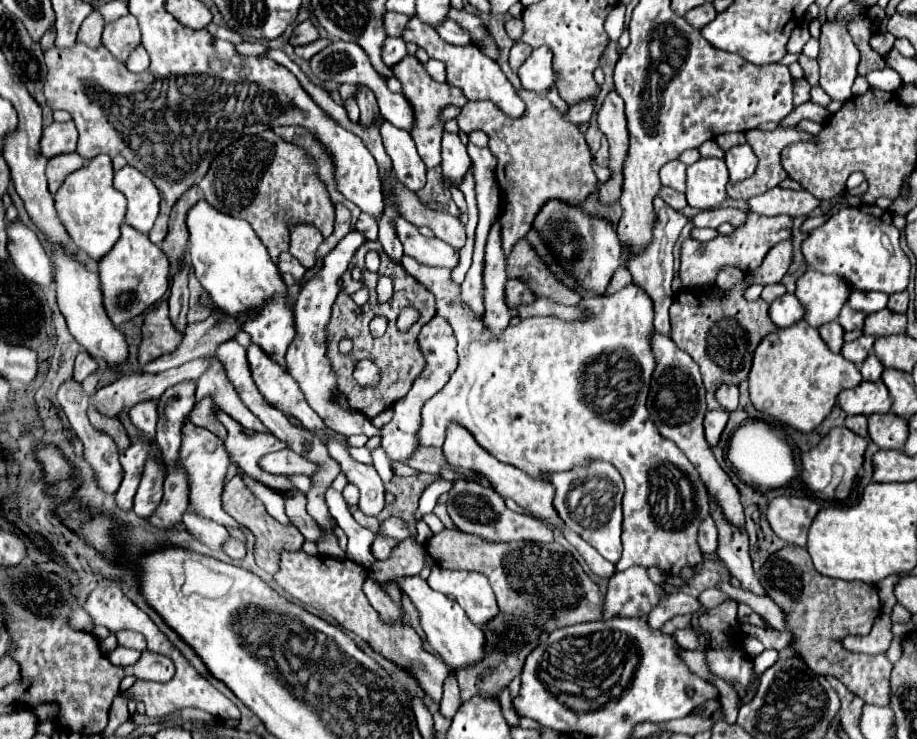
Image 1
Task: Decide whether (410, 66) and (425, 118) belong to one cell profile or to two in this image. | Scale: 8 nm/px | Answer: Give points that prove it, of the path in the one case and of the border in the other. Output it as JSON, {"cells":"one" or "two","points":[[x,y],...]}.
{"cells":"one","points":[[426,93]]}

